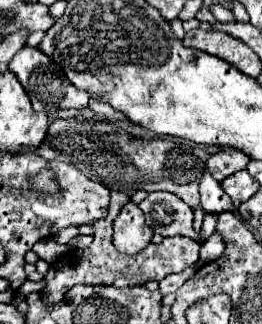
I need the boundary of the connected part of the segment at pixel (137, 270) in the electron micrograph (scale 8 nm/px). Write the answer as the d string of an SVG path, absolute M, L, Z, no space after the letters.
M112 192L110 196L110 206L108 206L108 216L104 220L94 222L94 242L84 248L84 250L70 250L64 254L64 258L56 260L54 264L50 264L50 270L46 274L46 290L48 294L42 296L44 302L48 304L56 304L64 298L66 290L72 288L74 284L104 284L104 286L114 286L116 288L136 286L136 278L138 286L142 286L142 278L148 280L162 280L168 274L174 272L182 272L184 268L192 266L198 262L198 252L200 252L200 244L194 242L192 238L164 238L162 244L148 244L148 248L144 248L142 252L138 252L136 256L124 256L118 254L118 250L112 244L112 220L115 220L119 211L130 198L122 192Z

